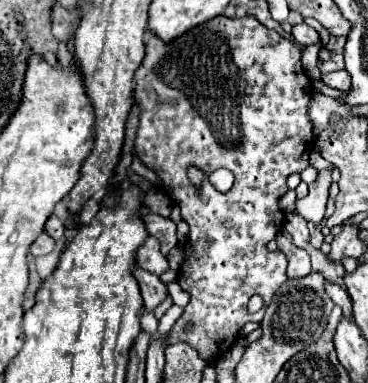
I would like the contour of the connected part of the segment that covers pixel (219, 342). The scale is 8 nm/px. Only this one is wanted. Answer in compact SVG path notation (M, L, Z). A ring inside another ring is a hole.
M216 17L202 25L202 39L198 29L172 41L172 45L164 45L164 41L156 41L150 35L146 57L134 75L134 99L140 105L136 155L160 177L162 191L180 207L180 215L190 227L184 263L178 271L178 283L190 293L190 303L170 331L170 345L184 341L206 361L228 353L248 321L260 323L272 295L288 279L286 255L282 251L270 251L266 245L284 225L284 213L278 201L288 191L286 179L308 167L308 155L314 145L312 123L308 121L312 83L302 69L300 55L302 51L296 43L260 25L254 17ZM190 165L206 175L220 167L230 169L236 177L234 187L228 193L218 193L206 179L202 189L196 191L186 175ZM252 295L264 299L264 307L258 313L248 313L248 299Z

